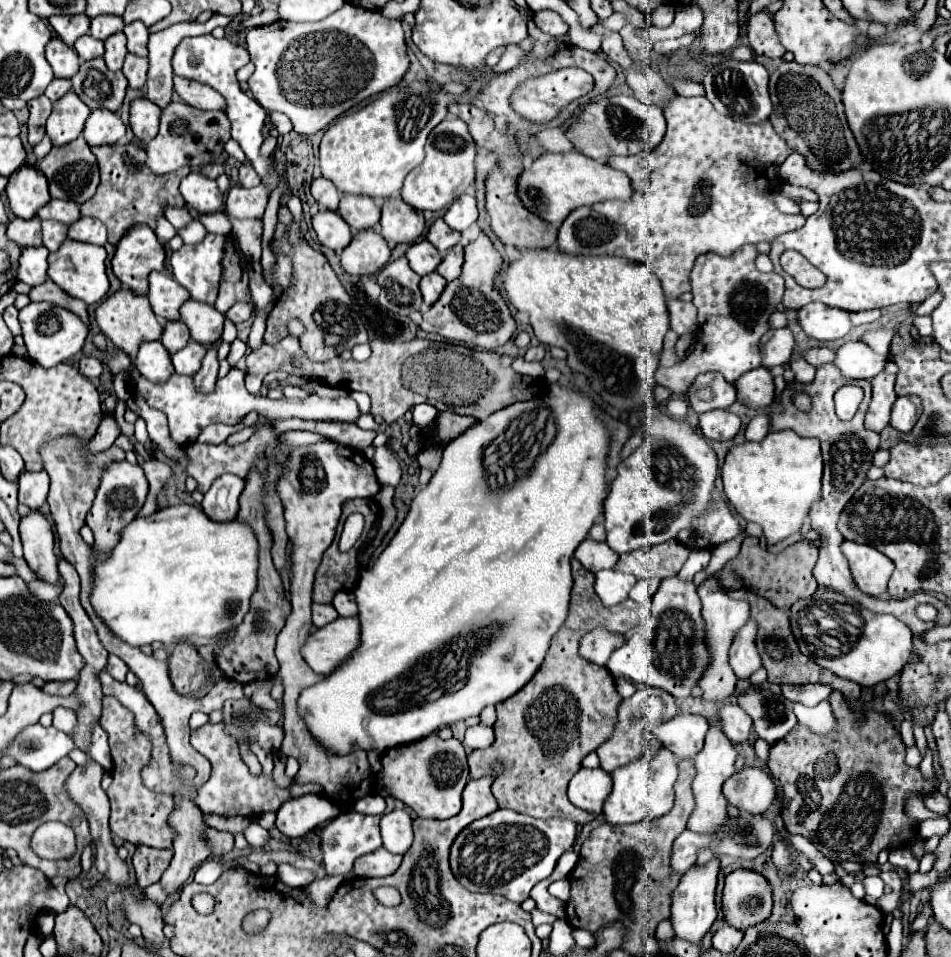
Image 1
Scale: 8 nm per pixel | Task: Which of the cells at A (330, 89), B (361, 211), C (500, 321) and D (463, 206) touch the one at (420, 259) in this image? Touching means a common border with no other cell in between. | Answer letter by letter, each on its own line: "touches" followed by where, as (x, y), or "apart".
A: apart
B: apart
C: apart
D: apart

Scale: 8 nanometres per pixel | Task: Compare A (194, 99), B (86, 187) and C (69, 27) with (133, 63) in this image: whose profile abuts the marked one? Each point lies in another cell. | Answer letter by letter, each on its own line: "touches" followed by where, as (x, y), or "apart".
A: apart
B: apart
C: apart

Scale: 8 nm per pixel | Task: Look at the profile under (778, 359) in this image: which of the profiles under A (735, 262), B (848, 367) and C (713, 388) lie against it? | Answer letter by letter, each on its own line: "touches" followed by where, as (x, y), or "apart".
A: touches (759, 348)
B: apart
C: apart

